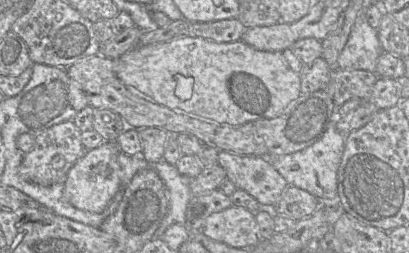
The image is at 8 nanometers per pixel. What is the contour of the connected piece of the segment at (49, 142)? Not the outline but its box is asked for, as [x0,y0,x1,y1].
[19,120,85,186]

